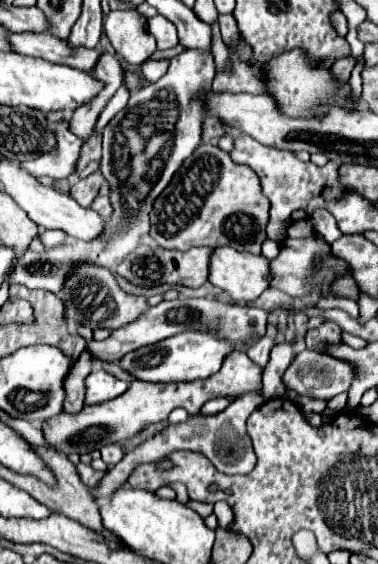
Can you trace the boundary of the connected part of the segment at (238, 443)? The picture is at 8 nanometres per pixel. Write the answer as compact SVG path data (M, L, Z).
M247 394L235 402L231 402L223 412L213 414L213 416L203 416L203 414L195 414L189 416L187 422L181 424L169 424L165 430L161 430L159 434L147 438L145 442L141 442L137 448L133 448L129 454L125 454L125 458L113 466L103 480L99 480L99 484L93 488L95 500L101 500L105 496L111 496L119 486L127 484L127 476L131 474L131 470L137 464L145 464L145 462L155 462L157 458L163 458L165 454L173 452L173 450L193 450L193 452L201 452L205 454L213 466L223 472L223 474L249 474L255 466L255 452L251 446L251 438L247 434L245 422L249 418L249 414L261 406L265 400L261 394Z

